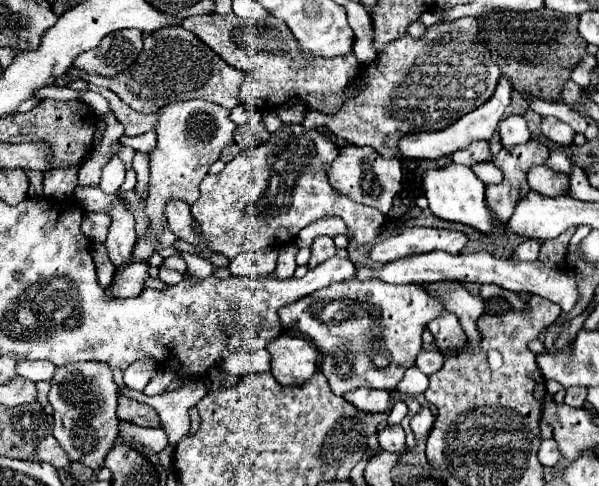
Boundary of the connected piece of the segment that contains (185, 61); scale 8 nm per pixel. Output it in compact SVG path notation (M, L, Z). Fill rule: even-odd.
M168 26L152 32L144 40L144 50L140 52L132 68L128 66L126 72L120 72L114 78L86 76L84 72L76 72L76 68L70 66L70 70L56 82L56 86L66 86L70 78L82 78L90 84L96 84L98 88L108 88L124 104L142 114L154 114L166 104L176 100L196 100L196 98L232 110L238 104L240 84L246 80L244 72L224 64L220 56L216 56L202 40L198 40L192 32L184 30L182 26ZM188 64L192 64L192 70L188 70Z

